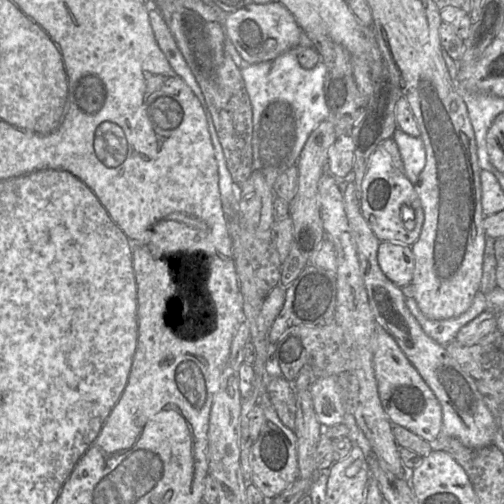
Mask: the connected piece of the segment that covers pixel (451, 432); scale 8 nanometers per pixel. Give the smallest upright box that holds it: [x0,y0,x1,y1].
[339,181,498,448]

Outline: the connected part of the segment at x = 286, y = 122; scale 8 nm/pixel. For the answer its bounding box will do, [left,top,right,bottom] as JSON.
[241,48,329,185]

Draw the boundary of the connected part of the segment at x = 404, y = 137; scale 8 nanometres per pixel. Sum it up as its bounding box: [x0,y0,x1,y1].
[393,129,426,185]

